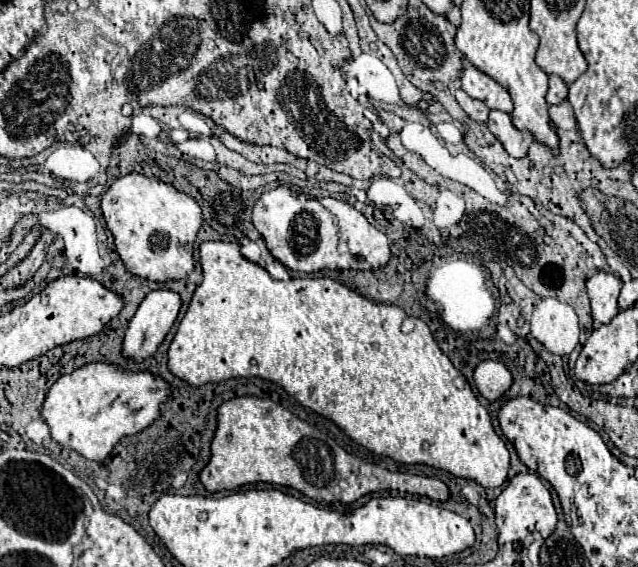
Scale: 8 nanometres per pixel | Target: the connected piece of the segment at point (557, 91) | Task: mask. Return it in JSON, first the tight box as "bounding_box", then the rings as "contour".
{"bounding_box":[547,75,565,105],"contour":[[[549,75],[549,91],[547,91],[547,103],[557,105],[565,101],[565,81],[559,75]]]}

